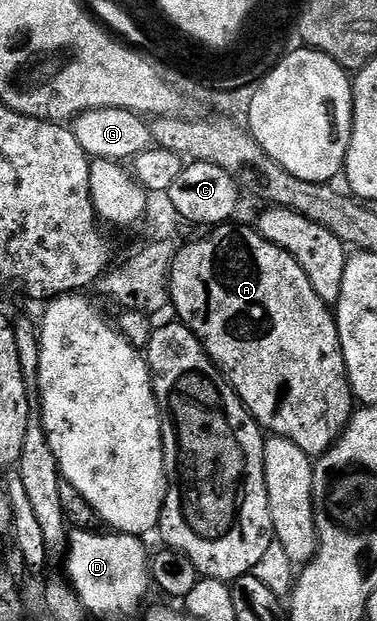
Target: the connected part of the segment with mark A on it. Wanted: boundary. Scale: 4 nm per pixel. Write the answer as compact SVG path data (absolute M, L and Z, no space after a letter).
M227 222L211 227L207 236L202 236L199 240L194 240L191 244L186 244L177 249L174 260L171 262L169 275L169 303L179 321L187 324L196 334L196 338L206 347L206 352L210 355L210 360L218 367L219 372L225 376L228 383L234 387L236 394L242 399L242 405L250 411L254 421L259 424L267 433L275 436L288 438L288 442L294 442L300 446L300 450L311 454L321 454L334 445L335 440L342 435L343 428L346 427L352 415L352 409L356 401L350 391L350 380L346 376L346 363L344 354L340 346L340 334L338 333L338 321L331 305L325 304L312 290L312 282L308 274L280 246L268 242L258 233L257 227L237 228L234 222Z

